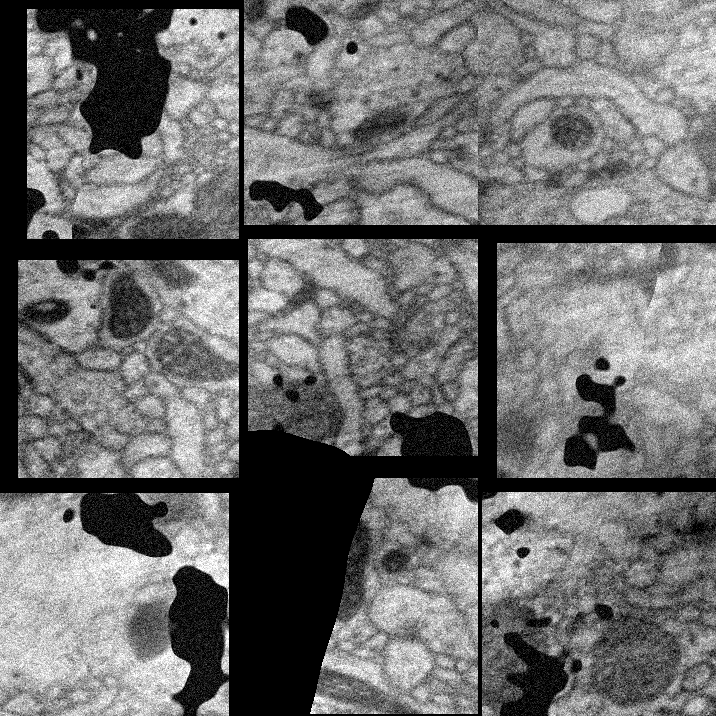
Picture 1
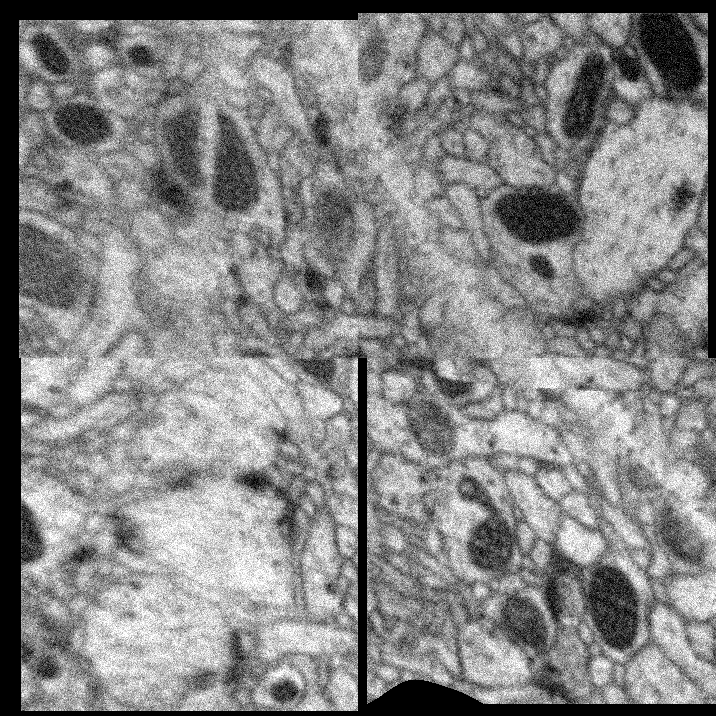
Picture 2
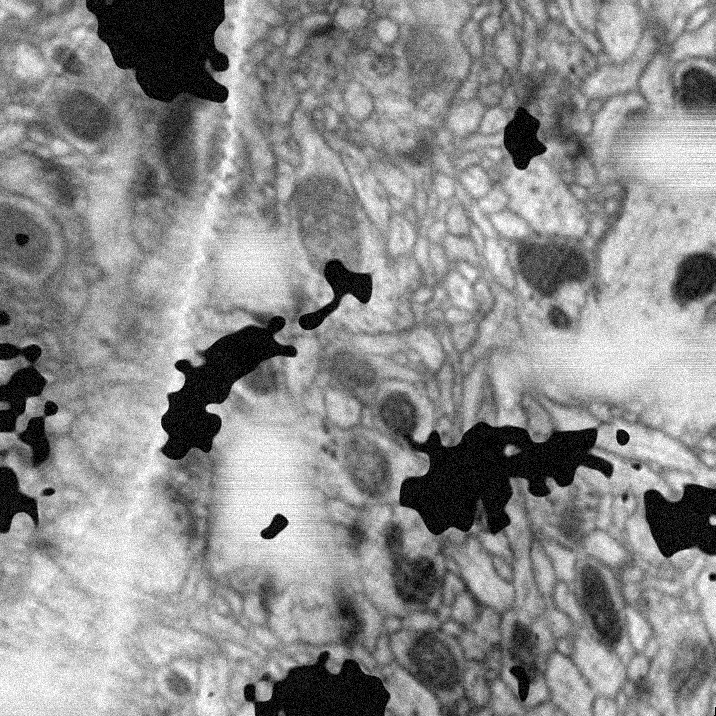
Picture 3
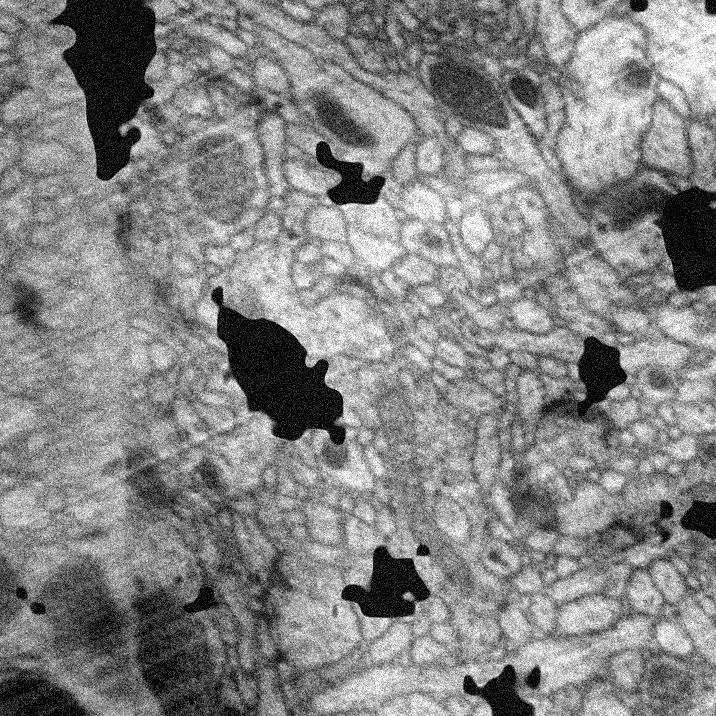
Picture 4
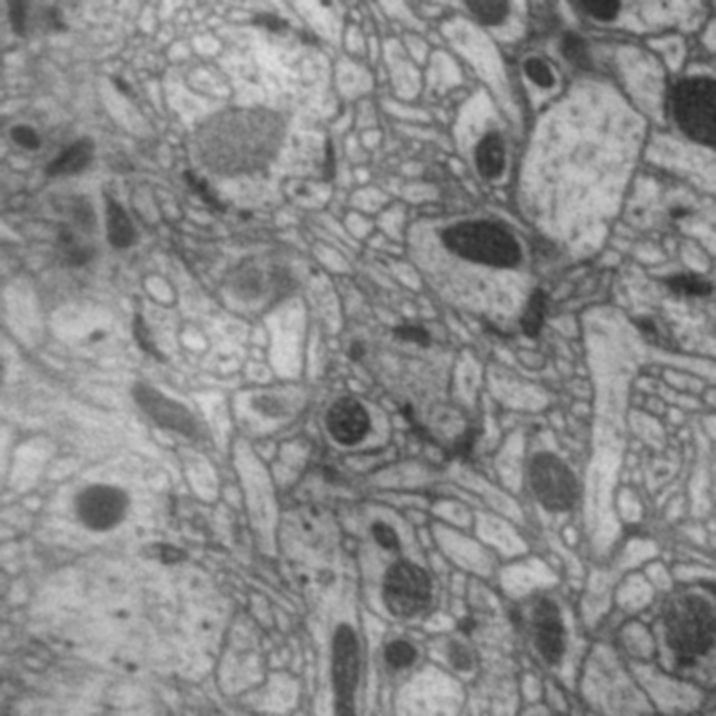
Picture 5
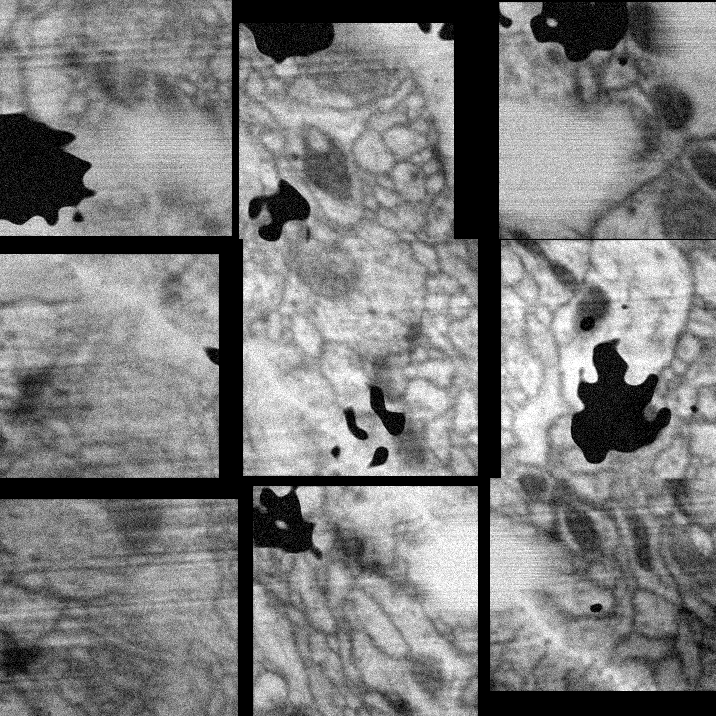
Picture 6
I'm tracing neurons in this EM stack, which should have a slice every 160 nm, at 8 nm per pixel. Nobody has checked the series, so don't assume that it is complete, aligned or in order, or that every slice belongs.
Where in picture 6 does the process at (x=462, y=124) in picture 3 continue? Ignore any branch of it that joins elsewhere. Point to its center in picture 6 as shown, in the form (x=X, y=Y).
(x=372, y=156)

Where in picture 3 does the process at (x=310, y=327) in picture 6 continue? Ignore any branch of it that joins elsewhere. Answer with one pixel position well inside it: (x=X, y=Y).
(x=302, y=365)

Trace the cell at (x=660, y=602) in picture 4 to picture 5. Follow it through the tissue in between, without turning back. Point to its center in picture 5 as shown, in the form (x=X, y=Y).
(x=636, y=593)

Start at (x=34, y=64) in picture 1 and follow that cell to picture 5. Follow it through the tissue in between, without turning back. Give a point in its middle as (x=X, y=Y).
(x=394, y=222)

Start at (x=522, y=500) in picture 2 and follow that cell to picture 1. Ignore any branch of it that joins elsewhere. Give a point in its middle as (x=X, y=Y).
(x=144, y=446)

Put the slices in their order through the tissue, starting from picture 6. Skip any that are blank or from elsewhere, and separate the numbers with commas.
6, 3, 2, 5, 1, 4

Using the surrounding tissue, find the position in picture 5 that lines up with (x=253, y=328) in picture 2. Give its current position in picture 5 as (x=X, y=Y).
(x=171, y=378)

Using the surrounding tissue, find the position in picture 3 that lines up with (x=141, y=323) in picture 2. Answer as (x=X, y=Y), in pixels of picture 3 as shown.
(x=112, y=315)

